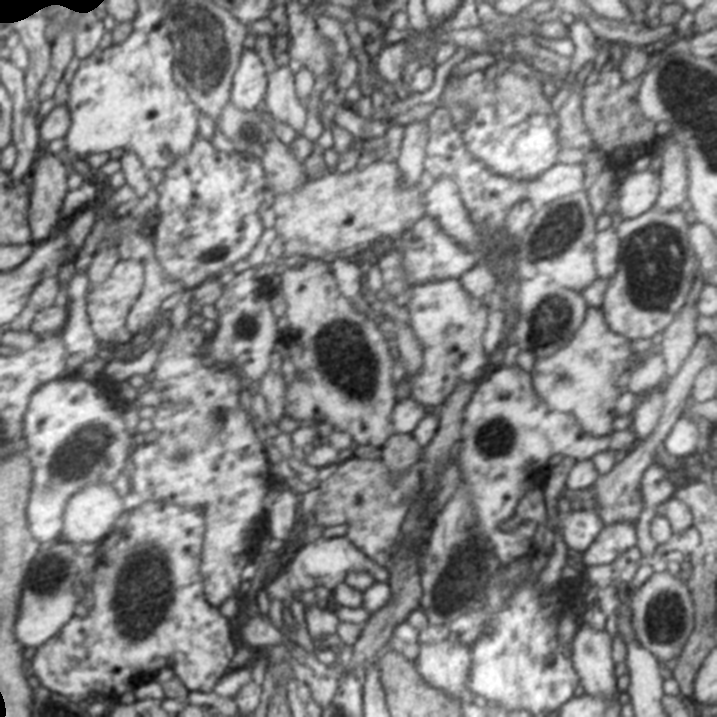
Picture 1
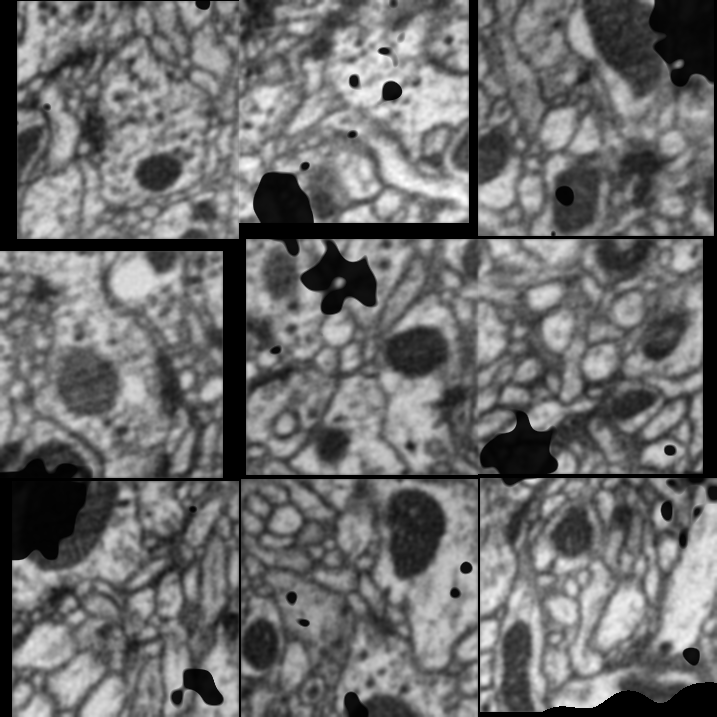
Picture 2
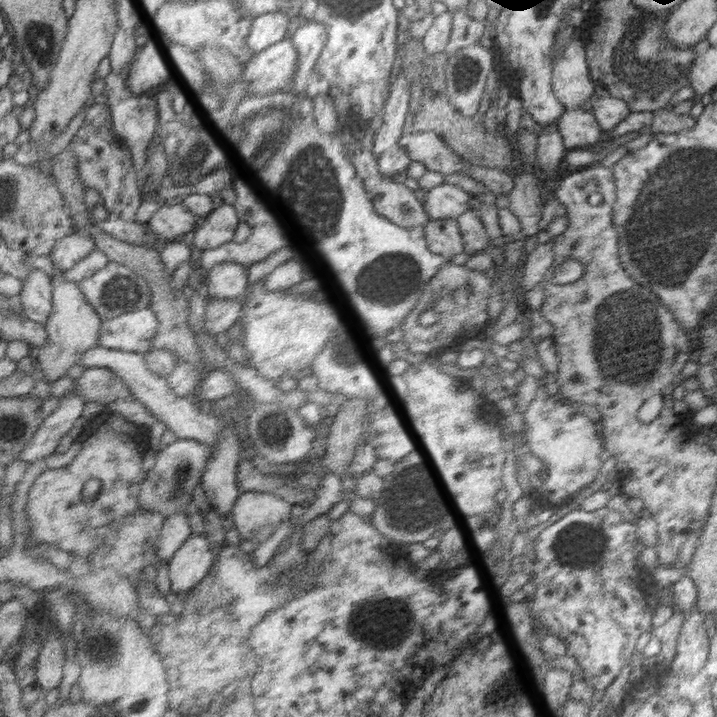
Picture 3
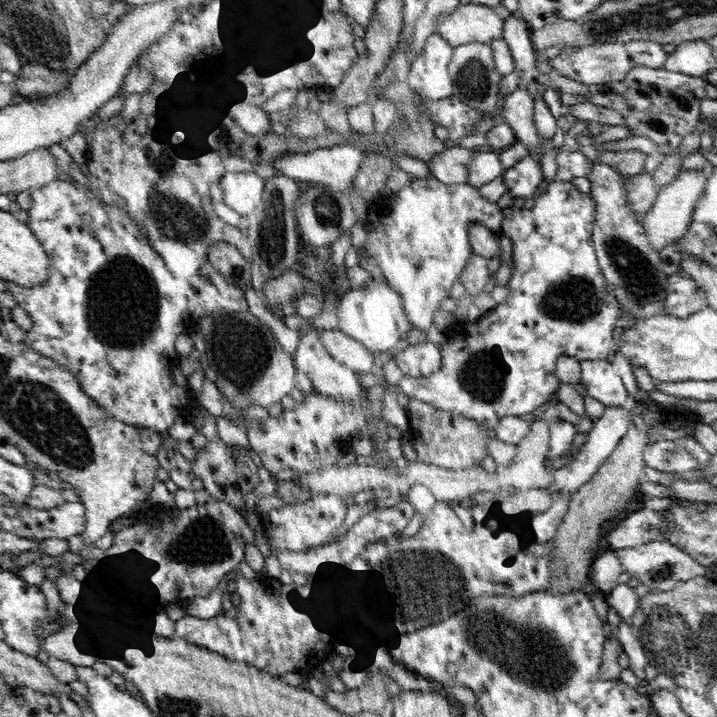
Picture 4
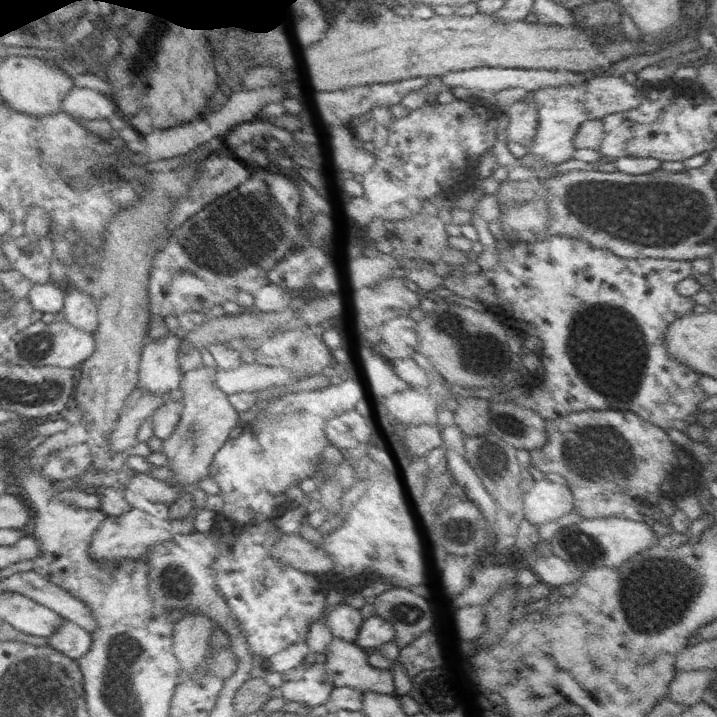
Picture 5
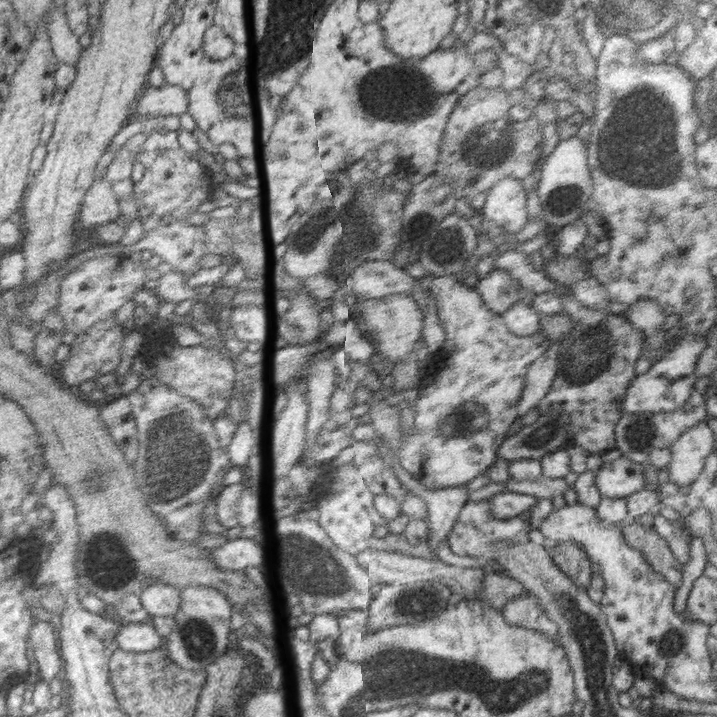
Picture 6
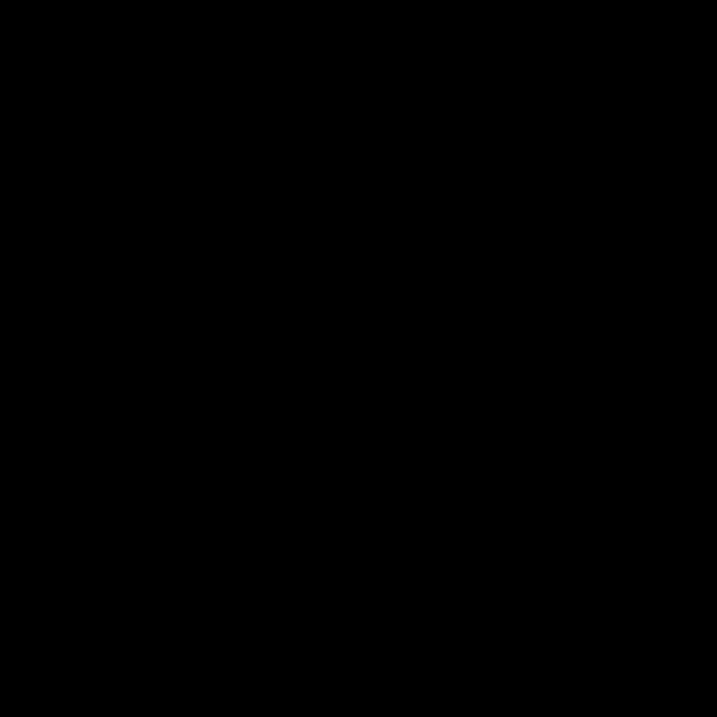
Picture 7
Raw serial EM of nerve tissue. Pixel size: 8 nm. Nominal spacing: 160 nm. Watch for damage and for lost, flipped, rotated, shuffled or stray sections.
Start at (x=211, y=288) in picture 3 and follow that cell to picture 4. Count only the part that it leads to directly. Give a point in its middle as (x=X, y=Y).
(x=485, y=164)

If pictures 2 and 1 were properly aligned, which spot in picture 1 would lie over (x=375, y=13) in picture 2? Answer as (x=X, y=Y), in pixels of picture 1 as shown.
(x=450, y=106)

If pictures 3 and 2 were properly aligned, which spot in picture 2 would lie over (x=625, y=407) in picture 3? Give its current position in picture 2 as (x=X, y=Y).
(x=86, y=318)

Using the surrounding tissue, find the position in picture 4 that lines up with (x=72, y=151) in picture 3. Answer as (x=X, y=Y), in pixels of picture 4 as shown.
(x=614, y=30)

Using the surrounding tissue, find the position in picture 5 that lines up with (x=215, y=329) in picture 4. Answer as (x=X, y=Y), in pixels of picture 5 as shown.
(x=514, y=371)

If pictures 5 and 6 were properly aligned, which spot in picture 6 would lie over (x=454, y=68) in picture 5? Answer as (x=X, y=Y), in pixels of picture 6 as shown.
(x=107, y=141)

